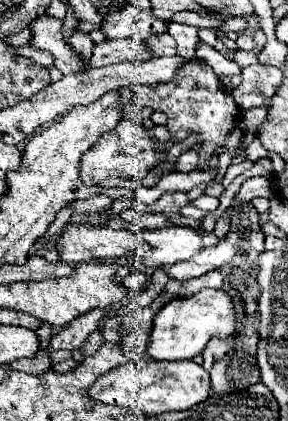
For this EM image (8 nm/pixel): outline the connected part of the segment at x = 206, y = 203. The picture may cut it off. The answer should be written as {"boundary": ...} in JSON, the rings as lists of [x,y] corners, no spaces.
{"boundary":[[[203,194],[203,196],[199,196],[197,200],[193,200],[191,202],[195,208],[201,208],[201,210],[205,210],[205,212],[213,212],[217,206],[219,206],[219,198],[213,198],[213,196],[207,196],[207,194]]]}

